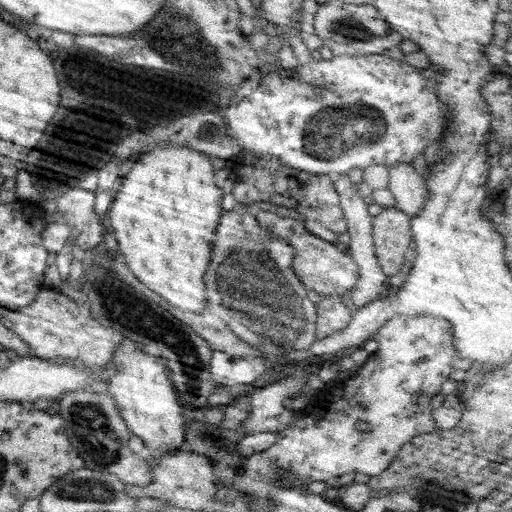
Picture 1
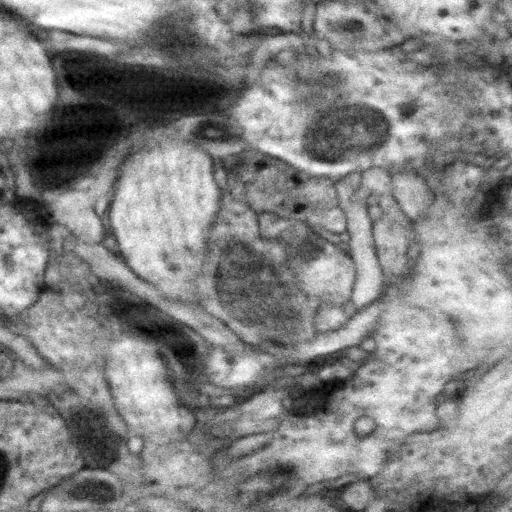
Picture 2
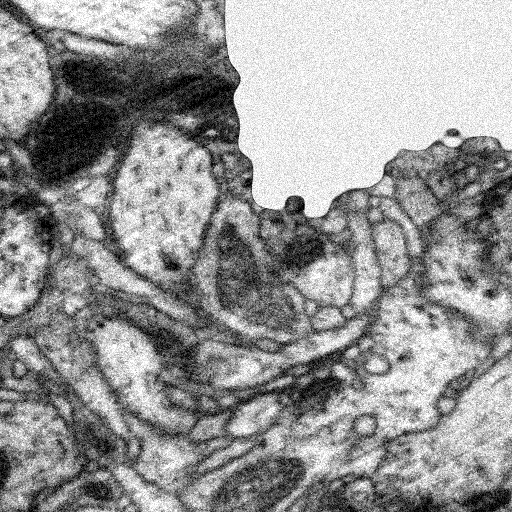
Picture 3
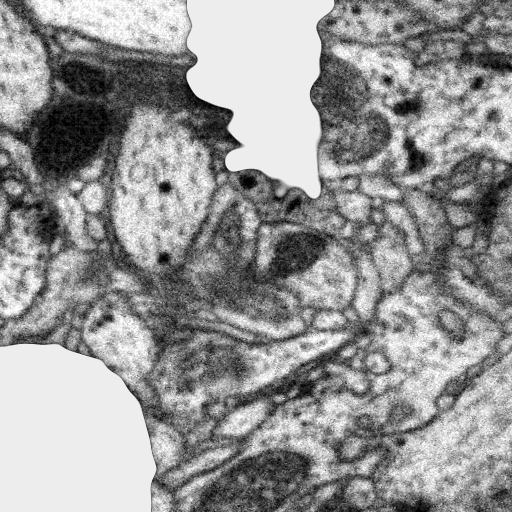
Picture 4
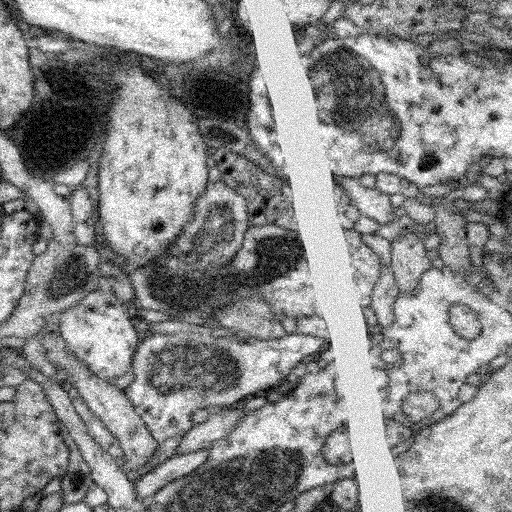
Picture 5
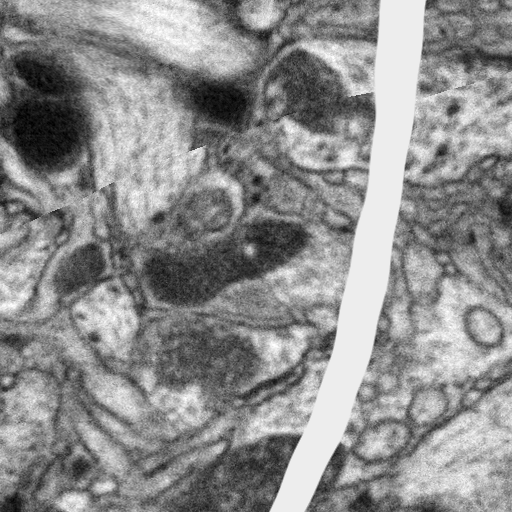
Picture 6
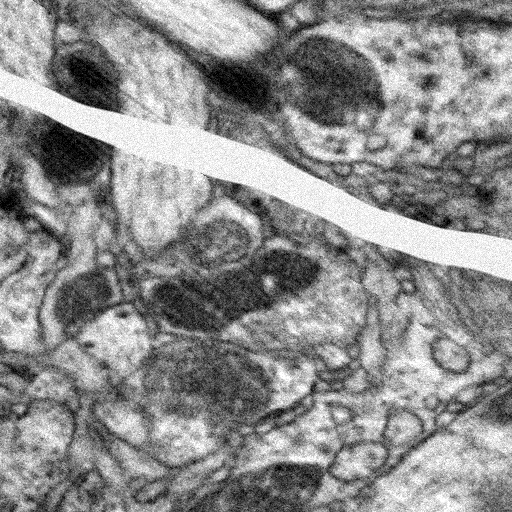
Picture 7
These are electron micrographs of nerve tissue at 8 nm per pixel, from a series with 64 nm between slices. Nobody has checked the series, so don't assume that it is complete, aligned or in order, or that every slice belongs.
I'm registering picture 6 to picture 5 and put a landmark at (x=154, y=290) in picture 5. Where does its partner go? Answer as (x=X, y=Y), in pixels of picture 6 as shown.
(x=157, y=278)

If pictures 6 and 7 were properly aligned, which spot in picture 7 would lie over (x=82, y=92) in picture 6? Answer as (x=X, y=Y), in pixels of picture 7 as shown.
(x=123, y=84)

